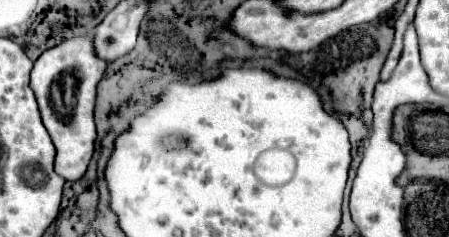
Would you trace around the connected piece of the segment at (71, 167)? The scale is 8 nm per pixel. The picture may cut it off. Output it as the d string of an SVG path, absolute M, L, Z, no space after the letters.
M92 37L66 39L60 45L44 51L34 63L32 89L40 105L44 127L48 129L56 147L54 169L66 181L78 181L86 173L94 155L96 85L102 79L106 65L106 61L96 57Z

